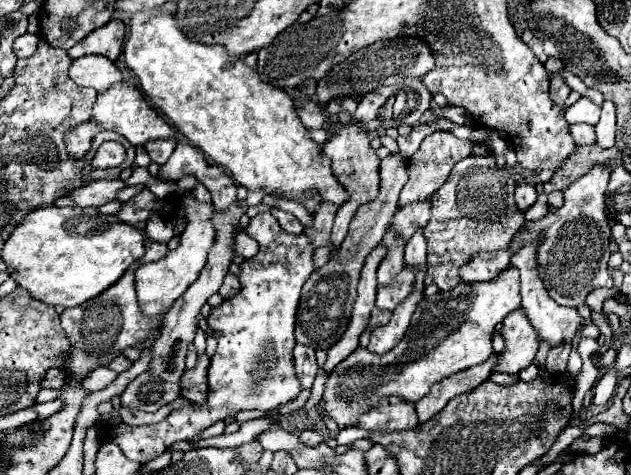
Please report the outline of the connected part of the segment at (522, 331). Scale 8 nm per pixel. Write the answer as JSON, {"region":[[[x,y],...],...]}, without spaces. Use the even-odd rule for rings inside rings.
{"region":[[[512,311],[502,321],[502,337],[504,337],[504,351],[494,353],[496,357],[496,371],[502,373],[518,373],[520,369],[528,367],[538,351],[538,335],[532,329],[530,321],[526,319],[524,311]]]}

